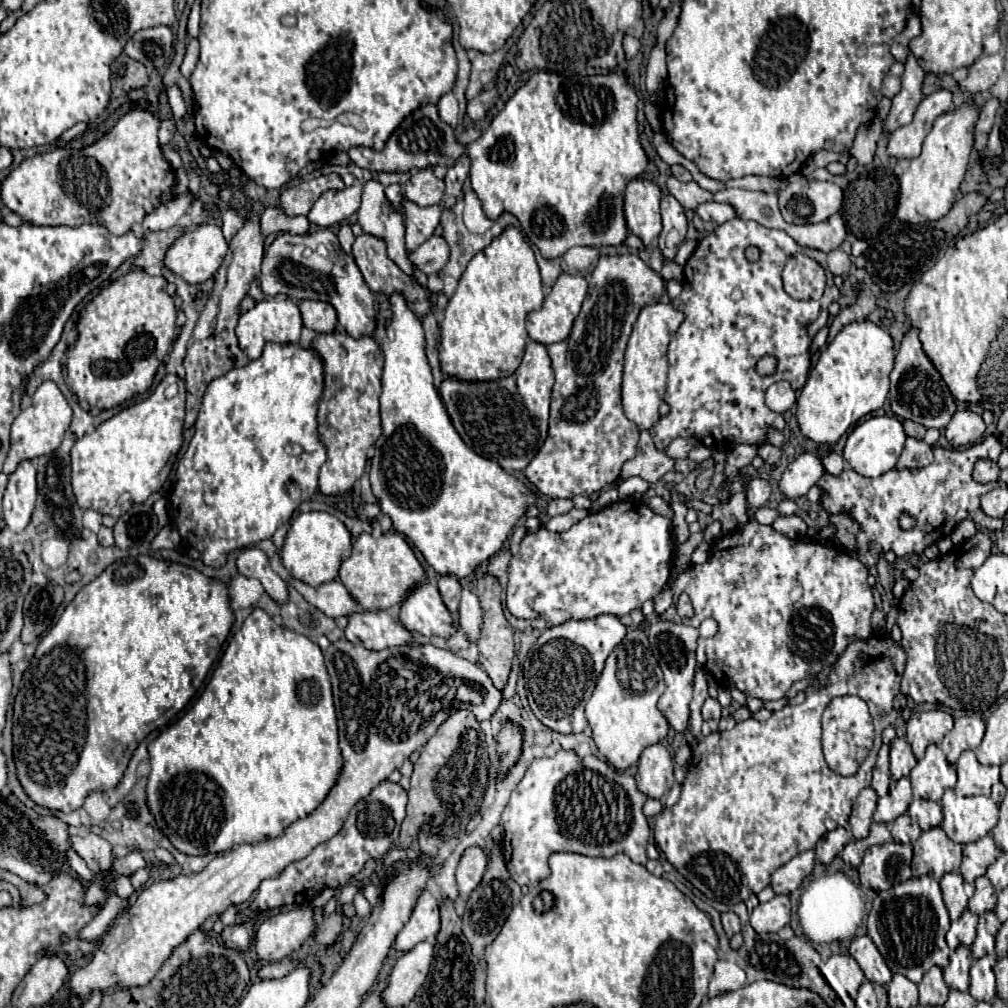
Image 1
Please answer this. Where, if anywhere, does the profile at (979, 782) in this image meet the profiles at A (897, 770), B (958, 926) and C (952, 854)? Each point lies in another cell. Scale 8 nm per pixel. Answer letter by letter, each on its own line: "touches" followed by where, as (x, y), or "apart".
A: apart
B: apart
C: apart

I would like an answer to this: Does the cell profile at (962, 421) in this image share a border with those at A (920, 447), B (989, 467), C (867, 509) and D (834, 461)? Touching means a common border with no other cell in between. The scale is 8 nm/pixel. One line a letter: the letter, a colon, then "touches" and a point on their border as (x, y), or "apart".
A: apart
B: apart
C: touches (966, 446)
D: apart

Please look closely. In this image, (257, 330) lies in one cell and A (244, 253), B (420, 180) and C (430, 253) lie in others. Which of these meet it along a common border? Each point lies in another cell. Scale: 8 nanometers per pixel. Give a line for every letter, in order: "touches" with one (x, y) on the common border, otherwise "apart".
A: touches (238, 341)
B: apart
C: apart

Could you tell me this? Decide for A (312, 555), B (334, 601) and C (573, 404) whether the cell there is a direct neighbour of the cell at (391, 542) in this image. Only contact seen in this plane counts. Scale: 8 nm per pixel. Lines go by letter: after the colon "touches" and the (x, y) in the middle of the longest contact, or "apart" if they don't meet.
A: touches (343, 559)
B: touches (349, 593)
C: apart

